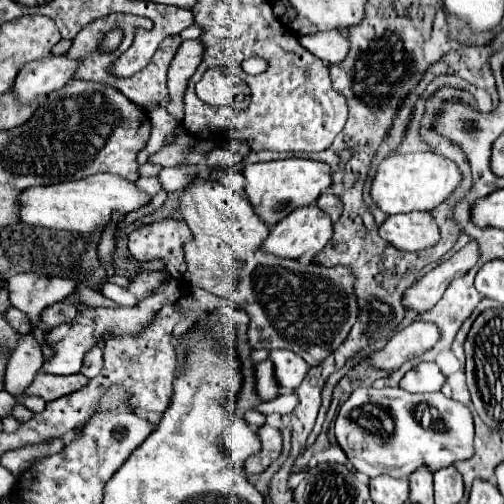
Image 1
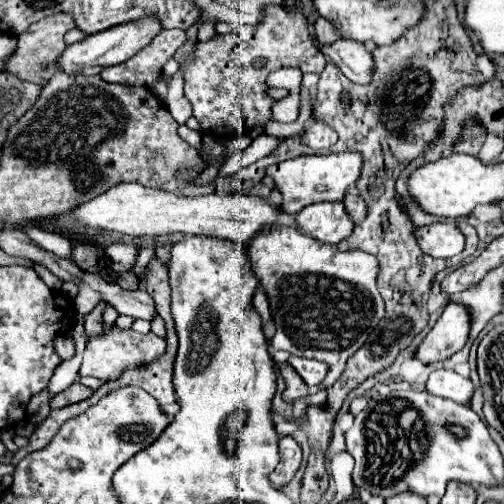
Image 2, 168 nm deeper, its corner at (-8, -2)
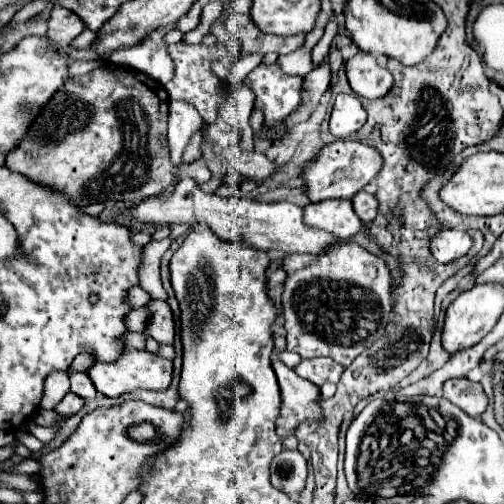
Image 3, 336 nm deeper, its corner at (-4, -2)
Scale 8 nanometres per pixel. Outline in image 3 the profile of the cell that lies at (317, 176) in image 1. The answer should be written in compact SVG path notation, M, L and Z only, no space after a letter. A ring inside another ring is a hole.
M338 139L330 145L326 145L318 159L308 163L304 179L306 179L306 189L308 189L308 199L310 201L324 201L324 199L352 199L358 191L362 191L380 171L382 167L382 155L360 141L350 141L350 139Z

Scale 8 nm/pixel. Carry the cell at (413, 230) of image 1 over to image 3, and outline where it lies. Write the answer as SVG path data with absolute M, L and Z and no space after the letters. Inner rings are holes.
M448 229L438 233L432 239L430 249L432 249L432 255L438 259L438 263L446 265L450 261L464 257L470 251L472 243L474 243L472 237L464 229Z

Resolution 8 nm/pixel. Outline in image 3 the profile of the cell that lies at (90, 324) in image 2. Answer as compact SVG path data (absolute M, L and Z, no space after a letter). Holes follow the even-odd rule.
M82 353L82 355L78 355L78 357L74 359L68 375L72 375L72 373L88 373L88 369L92 367L92 363L94 363L94 357Z

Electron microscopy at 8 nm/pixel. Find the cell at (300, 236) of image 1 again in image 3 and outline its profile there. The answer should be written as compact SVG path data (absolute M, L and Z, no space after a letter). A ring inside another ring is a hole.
M328 199L320 203L310 203L304 209L304 223L330 231L344 241L348 241L362 229L362 221L354 213L350 199Z

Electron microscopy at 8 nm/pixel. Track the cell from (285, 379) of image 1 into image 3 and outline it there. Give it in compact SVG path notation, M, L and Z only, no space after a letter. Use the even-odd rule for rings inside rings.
M318 357L318 359L304 359L296 369L296 375L300 375L302 379L312 381L314 385L324 385L326 381L330 383L338 383L340 375L344 371L344 367L340 367L340 363L328 359L328 357Z

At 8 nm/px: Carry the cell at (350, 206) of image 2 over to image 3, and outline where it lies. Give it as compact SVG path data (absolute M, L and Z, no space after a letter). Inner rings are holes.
M360 191L360 193L354 195L352 203L354 203L356 215L358 215L364 223L374 221L376 211L378 211L378 199L376 199L376 195L372 195L372 193L368 193L368 191Z

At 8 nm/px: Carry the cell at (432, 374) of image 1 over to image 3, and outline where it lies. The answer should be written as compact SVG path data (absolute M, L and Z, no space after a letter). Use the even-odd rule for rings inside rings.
M450 379L444 383L444 397L466 411L470 417L480 417L488 407L488 397L480 383L470 379Z

